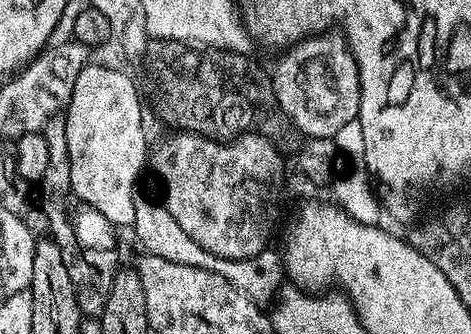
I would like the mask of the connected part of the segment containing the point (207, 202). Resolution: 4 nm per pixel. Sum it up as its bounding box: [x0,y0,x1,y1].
[149,131,287,261]

